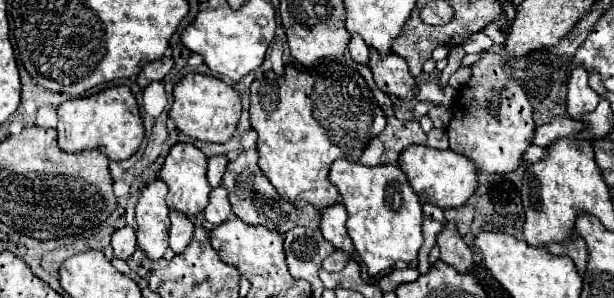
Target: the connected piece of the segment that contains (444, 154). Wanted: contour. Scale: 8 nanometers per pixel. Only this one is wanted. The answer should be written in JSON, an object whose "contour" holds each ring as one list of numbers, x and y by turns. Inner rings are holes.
{"contour":[[408,146,402,152,398,166,406,174,412,190,422,198,422,202,428,202,440,208,458,208,466,204,478,186,474,162,466,156,456,154,454,150,436,150,430,146]]}

